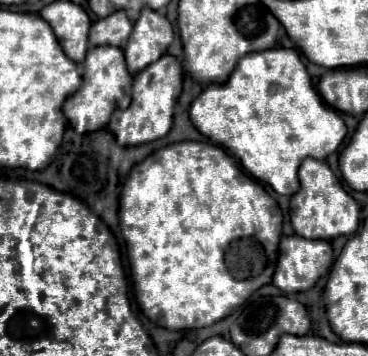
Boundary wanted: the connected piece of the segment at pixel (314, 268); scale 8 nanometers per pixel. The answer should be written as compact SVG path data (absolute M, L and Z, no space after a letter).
M283 236L273 284L289 292L309 290L333 264L333 250L327 240L307 240L301 236Z

